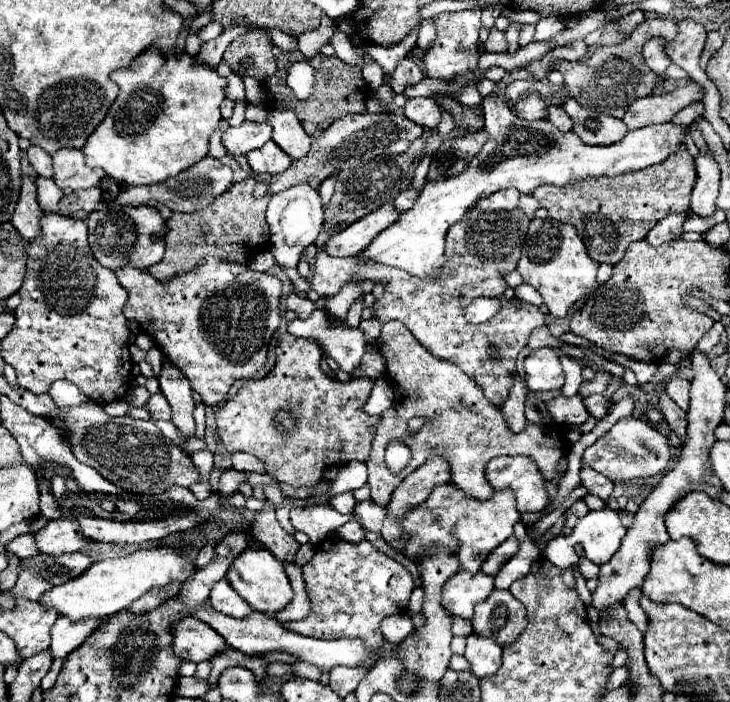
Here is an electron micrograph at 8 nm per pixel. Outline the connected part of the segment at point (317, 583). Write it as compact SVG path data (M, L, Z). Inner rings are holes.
M326 538L316 544L314 550L314 558L302 566L310 614L304 620L284 622L282 626L302 636L322 640L360 638L366 650L380 648L384 644L380 632L382 618L408 610L408 600L414 590L412 574L368 540L346 542L340 538Z

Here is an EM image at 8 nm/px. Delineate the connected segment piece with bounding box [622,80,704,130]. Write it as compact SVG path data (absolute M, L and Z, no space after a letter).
M690 80L686 86L678 86L670 94L638 98L626 110L622 122L628 126L628 130L644 128L644 126L650 126L650 124L670 122L682 108L686 108L692 102L700 102L702 94L704 94L702 86L694 80Z

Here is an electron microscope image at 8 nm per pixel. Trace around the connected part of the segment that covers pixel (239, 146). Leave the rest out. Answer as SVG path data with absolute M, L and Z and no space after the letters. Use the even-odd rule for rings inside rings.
M244 122L238 128L230 126L228 130L222 132L222 144L226 146L228 154L232 154L232 156L248 154L250 150L264 146L270 138L272 138L272 126L266 122L262 122L262 124Z

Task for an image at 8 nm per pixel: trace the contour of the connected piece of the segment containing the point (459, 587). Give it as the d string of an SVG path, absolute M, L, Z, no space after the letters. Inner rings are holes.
M460 570L444 584L442 606L454 616L472 620L474 606L478 602L484 602L484 598L488 598L492 590L494 576L486 576L484 572L470 574L468 570Z

